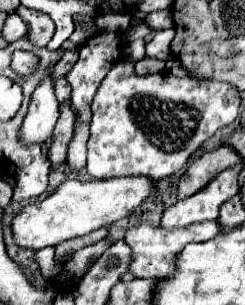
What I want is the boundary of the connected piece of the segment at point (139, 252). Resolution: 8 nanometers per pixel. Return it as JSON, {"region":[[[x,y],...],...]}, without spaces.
{"region":[[[215,221],[209,223],[193,223],[189,227],[177,231],[165,231],[163,227],[155,227],[151,223],[137,223],[125,233],[125,243],[133,251],[133,259],[129,263],[129,271],[139,279],[161,279],[161,275],[169,275],[175,269],[175,255],[191,241],[207,241],[221,233],[221,227]]]}

